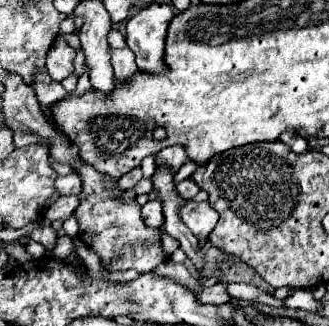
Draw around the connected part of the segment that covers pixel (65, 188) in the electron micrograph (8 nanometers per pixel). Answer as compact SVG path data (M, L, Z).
M73 172L73 174L69 174L69 176L59 176L57 182L55 182L55 188L57 188L61 194L81 194L83 184L81 184L81 178Z

